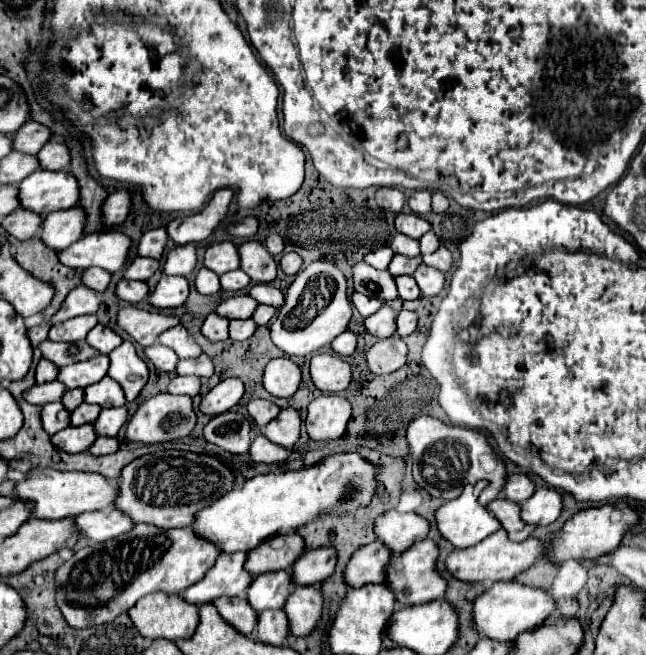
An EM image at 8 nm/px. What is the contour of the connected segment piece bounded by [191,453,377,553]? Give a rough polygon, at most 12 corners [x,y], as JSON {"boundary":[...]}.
{"boundary":[[357,453],[255,475],[193,517],[225,553],[365,507]]}

